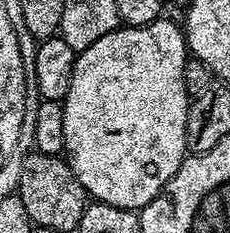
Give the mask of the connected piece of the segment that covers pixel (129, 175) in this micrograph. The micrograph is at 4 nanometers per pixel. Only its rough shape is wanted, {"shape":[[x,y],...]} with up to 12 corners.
{"shape":[[162,16],[80,51],[63,154],[134,212],[187,156],[185,32]]}

